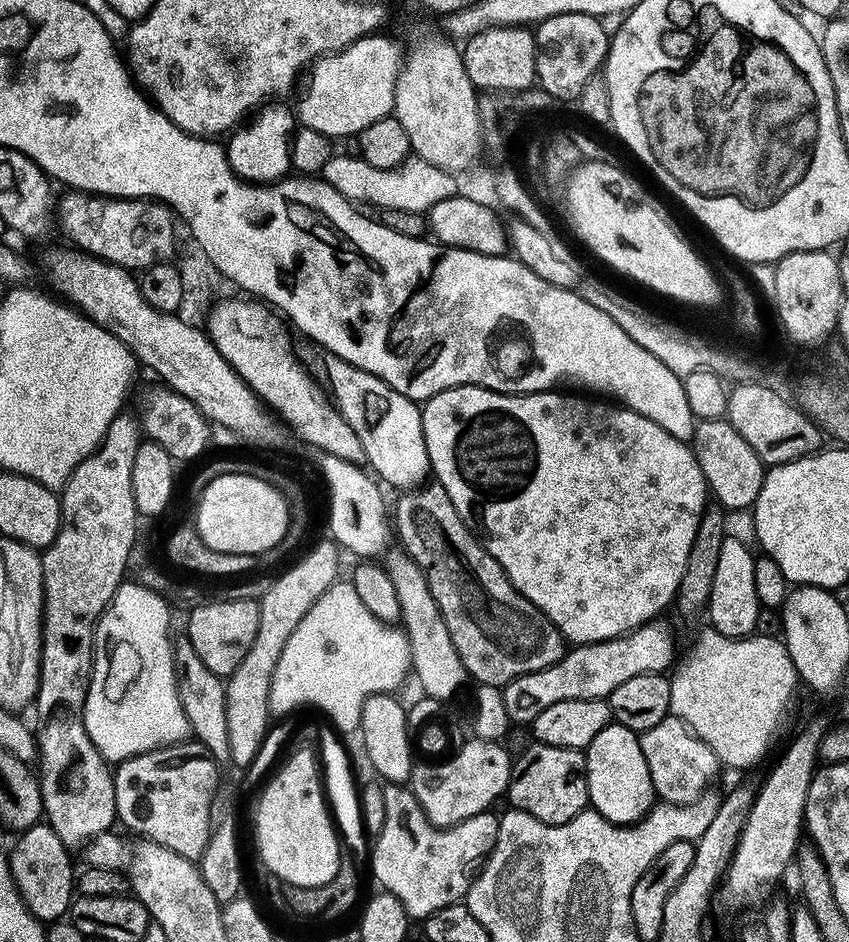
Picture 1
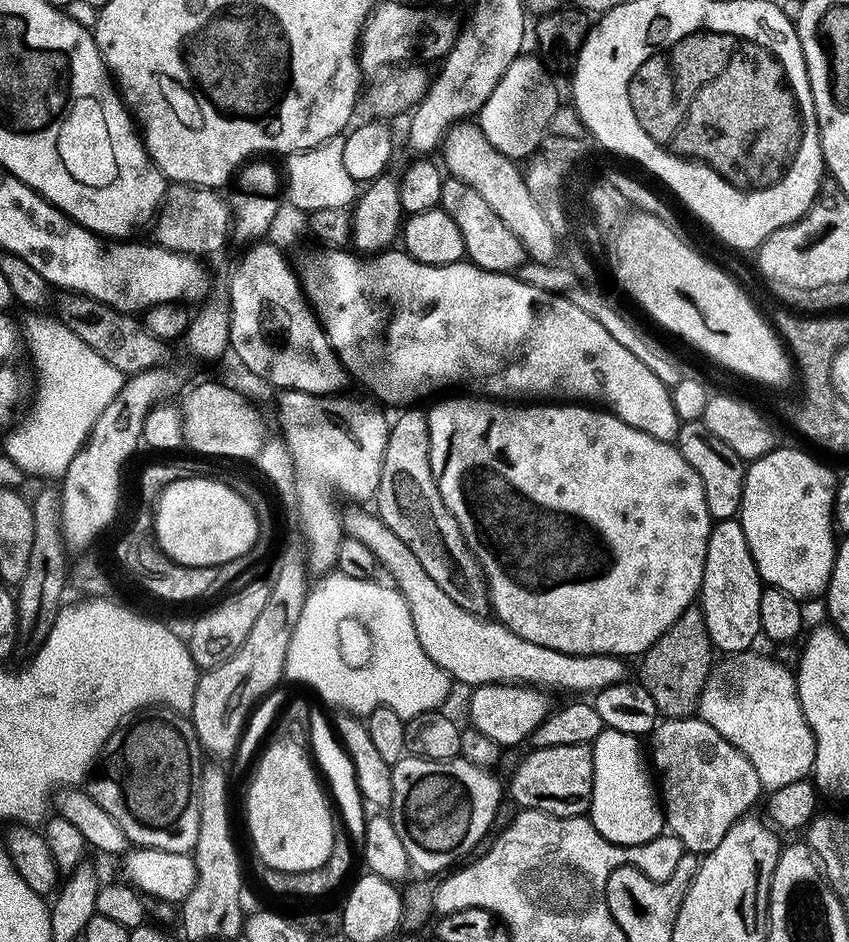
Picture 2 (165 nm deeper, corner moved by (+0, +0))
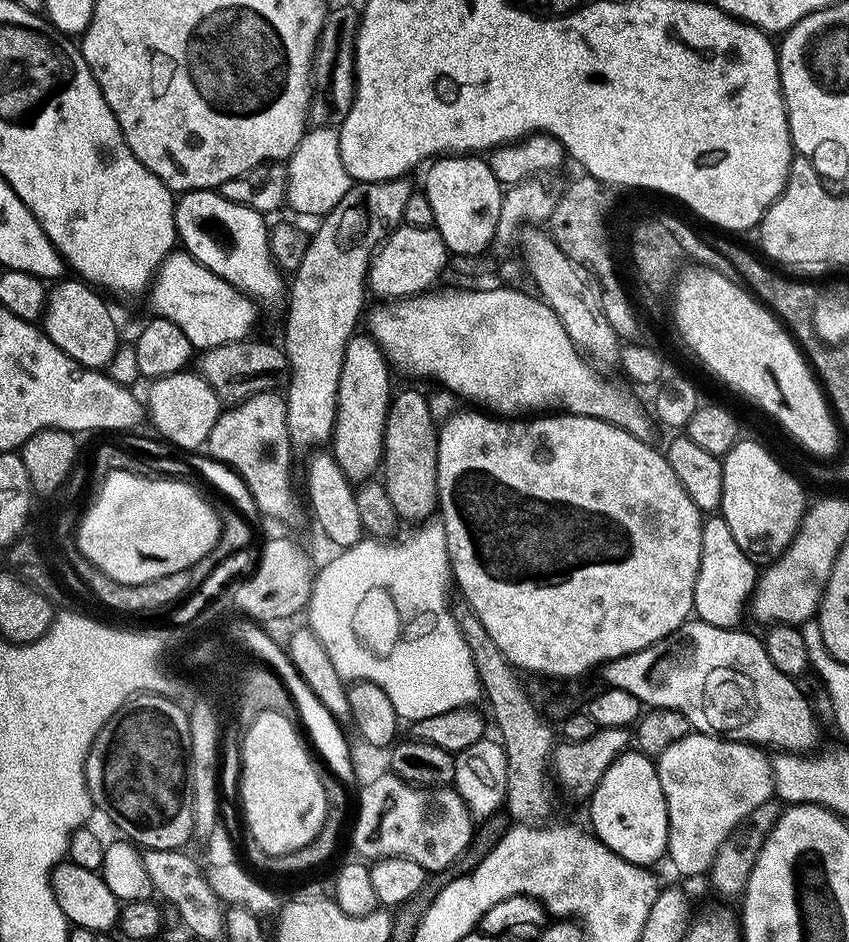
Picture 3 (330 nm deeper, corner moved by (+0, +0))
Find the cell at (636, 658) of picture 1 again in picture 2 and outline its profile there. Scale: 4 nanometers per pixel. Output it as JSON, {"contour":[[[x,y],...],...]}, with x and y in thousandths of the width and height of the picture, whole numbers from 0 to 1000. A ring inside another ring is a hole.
{"contour":[[[568,726],[555,731],[551,763],[555,772],[565,776],[582,789],[612,790],[625,782],[631,772],[651,755],[647,736],[620,726]]]}

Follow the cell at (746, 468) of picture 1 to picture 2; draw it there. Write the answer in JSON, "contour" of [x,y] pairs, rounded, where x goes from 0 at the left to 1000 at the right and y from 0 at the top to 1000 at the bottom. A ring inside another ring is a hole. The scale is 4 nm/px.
{"contour":[[[828,445],[804,447],[796,462],[795,472],[800,476],[803,486],[813,490],[813,499],[827,507],[827,520],[832,524],[832,541],[839,547],[840,553],[863,551],[872,542],[874,524],[876,523],[876,502],[879,490],[850,465],[845,465],[829,451]]]}

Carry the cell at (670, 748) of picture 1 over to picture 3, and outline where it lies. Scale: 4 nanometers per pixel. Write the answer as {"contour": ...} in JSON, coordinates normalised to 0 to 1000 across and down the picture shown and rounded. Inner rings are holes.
{"contour":[[[812,777],[784,792],[771,808],[773,821],[780,830],[780,843],[787,852],[786,912],[806,930],[828,931],[837,921],[843,903],[860,884],[893,856],[906,852],[912,845],[909,809],[895,792],[882,792],[870,786],[854,786],[829,778]]]}

